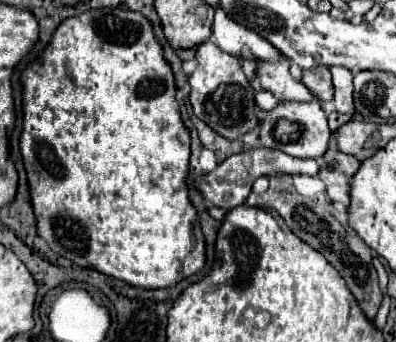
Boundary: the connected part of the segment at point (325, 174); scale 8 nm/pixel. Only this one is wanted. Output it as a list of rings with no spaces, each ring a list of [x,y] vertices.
[[[330,147],[320,159],[316,159],[320,165],[318,177],[326,185],[326,195],[332,201],[340,201],[344,205],[350,203],[348,199],[348,181],[358,171],[360,161],[354,155],[346,155],[340,149]]]

